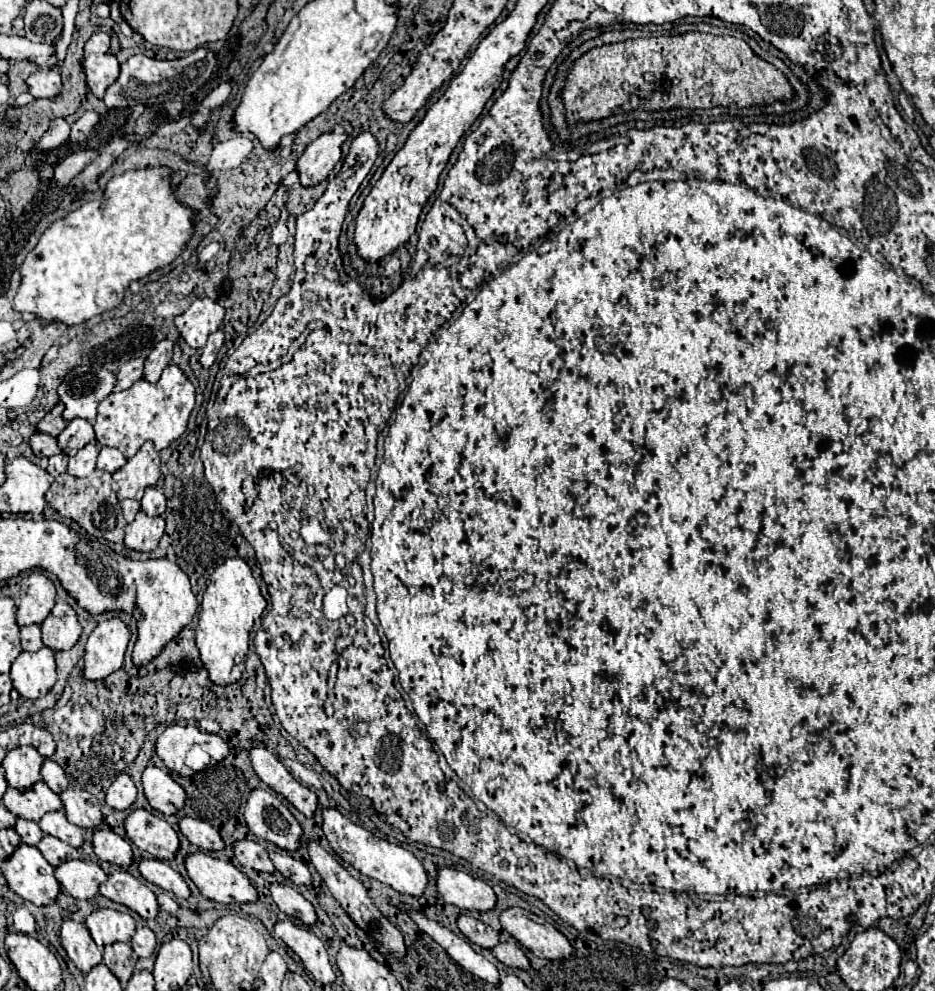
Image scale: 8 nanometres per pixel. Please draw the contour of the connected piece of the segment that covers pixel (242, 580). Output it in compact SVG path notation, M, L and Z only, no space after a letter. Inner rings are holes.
M240 557L236 559L228 559L226 563L222 563L208 579L208 587L204 591L204 599L202 599L202 611L200 611L200 621L196 627L196 647L200 649L200 659L204 663L204 667L208 669L208 675L212 679L212 683L216 685L230 685L236 683L242 673L244 673L244 657L248 653L248 635L252 631L254 619L262 615L262 611L266 609L266 599L260 593L258 581L252 575L252 569L248 567L248 563Z

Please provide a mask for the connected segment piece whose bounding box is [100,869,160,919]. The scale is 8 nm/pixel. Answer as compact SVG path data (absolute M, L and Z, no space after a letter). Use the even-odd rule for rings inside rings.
M124 869L108 875L108 879L100 885L100 895L112 899L114 903L126 905L130 911L136 911L142 919L156 919L160 911L156 895Z

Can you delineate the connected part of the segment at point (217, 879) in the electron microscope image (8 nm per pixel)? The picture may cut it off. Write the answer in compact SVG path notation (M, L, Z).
M192 853L186 857L186 871L204 897L216 903L254 903L258 889L246 873L232 863L214 859L208 853Z

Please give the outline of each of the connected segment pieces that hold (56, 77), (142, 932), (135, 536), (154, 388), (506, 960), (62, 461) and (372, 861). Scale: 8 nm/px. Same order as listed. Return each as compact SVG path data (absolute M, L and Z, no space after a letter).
M40 69L38 73L30 75L28 79L28 91L34 97L42 97L42 99L54 99L60 95L60 73L56 69Z
M138 927L130 945L138 957L150 957L156 949L156 937L150 927Z
M140 511L136 519L130 525L126 525L124 545L134 551L154 551L162 535L164 535L164 519L148 517L146 513Z
M170 363L158 383L148 383L140 379L130 389L120 393L110 393L98 407L98 417L94 423L96 441L100 445L116 447L126 459L134 457L144 441L152 441L154 449L160 451L178 439L188 425L188 417L194 409L194 387L186 375Z
M498 943L494 949L492 949L494 957L498 961L502 961L504 965L512 967L512 969L524 969L528 971L530 969L530 961L524 953L524 949L520 945L512 945L512 943Z
M60 453L60 455L54 455L54 457L50 459L48 473L56 477L56 475L60 475L60 473L64 473L64 471L66 471L66 465L68 465L68 455L64 455L64 453Z
M324 809L324 835L332 847L332 851L342 857L348 865L358 869L362 875L368 875L372 879L378 879L380 883L390 885L394 891L402 895L420 897L428 885L428 873L424 871L424 865L406 849L388 843L384 839L378 839L370 831L358 827L344 815L340 815L336 809Z

